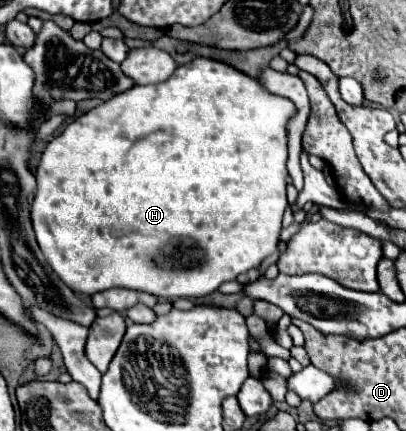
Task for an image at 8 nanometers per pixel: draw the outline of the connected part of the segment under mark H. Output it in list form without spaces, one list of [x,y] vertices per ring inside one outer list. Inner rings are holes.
[[[195,58],[191,66],[179,66],[175,74],[161,82],[149,86],[133,86],[125,94],[103,102],[91,112],[75,118],[57,138],[53,138],[37,166],[37,192],[31,206],[31,222],[45,254],[49,266],[59,274],[59,278],[77,294],[97,294],[113,286],[123,286],[131,290],[151,292],[161,298],[201,298],[215,292],[223,282],[235,280],[241,272],[257,268],[269,254],[277,250],[279,232],[285,208],[288,206],[286,188],[287,170],[287,120],[295,114],[291,100],[269,94],[257,78],[251,78],[233,66],[227,66],[217,60]],[[182,245],[184,252],[189,253],[190,264],[187,268],[174,263],[174,251]]]

